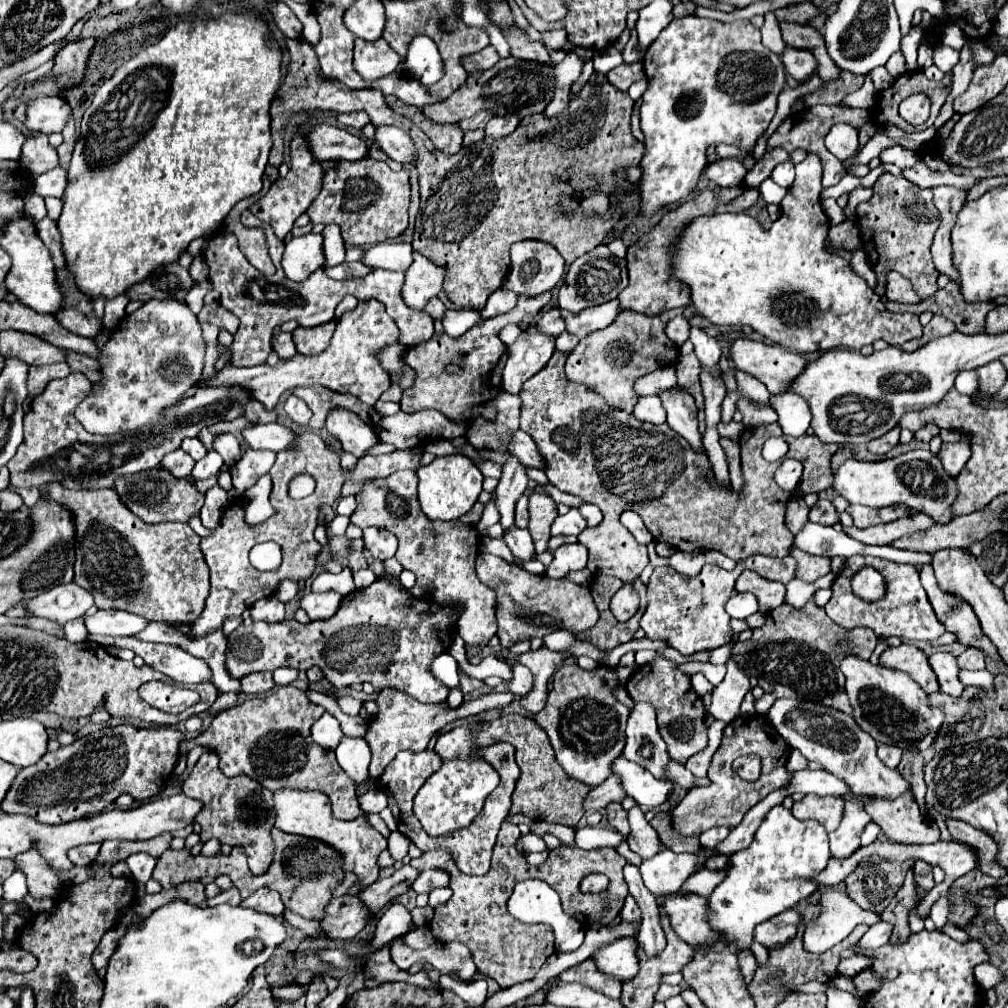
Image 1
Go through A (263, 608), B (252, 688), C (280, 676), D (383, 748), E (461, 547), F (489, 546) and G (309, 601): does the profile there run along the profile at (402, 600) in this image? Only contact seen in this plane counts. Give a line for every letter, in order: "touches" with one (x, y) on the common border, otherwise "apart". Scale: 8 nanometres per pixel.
A: touches (269, 621)
B: touches (255, 672)
C: touches (286, 666)
D: touches (412, 696)
E: touches (450, 603)
F: apart
G: touches (329, 616)

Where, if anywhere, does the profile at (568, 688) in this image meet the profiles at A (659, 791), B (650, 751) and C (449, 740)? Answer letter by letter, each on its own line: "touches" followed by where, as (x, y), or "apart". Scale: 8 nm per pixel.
A: touches (611, 763)
B: touches (625, 732)
C: apart

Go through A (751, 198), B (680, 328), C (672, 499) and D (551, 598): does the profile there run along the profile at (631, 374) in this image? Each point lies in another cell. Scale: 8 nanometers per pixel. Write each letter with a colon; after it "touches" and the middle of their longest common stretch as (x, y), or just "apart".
A: apart
B: touches (666, 333)
C: touches (593, 389)
D: apart

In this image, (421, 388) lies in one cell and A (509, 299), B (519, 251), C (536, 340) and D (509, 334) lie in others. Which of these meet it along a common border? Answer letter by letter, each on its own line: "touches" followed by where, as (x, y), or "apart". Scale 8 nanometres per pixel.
A: touches (503, 312)
B: touches (534, 296)
C: touches (503, 368)
D: touches (503, 327)

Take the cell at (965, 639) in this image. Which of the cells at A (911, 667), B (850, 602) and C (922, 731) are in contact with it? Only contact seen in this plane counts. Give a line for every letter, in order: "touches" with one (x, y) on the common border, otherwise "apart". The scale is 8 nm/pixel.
A: apart
B: touches (930, 603)
C: apart

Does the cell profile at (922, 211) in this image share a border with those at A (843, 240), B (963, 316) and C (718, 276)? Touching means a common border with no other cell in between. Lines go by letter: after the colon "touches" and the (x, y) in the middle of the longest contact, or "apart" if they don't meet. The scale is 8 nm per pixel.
A: touches (859, 233)
B: touches (930, 295)
C: touches (876, 292)

